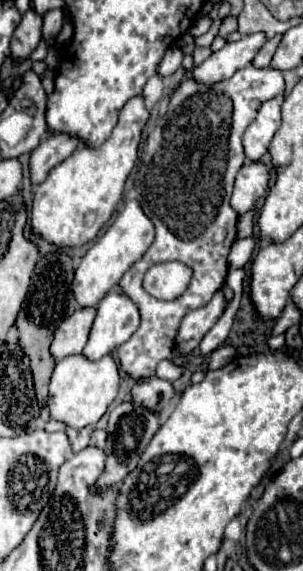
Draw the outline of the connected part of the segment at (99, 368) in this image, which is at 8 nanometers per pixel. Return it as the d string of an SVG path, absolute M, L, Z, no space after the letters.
M71 354L57 362L49 384L49 410L51 418L65 422L73 428L95 424L115 400L119 392L119 368L111 354L101 360L89 360L83 354Z

